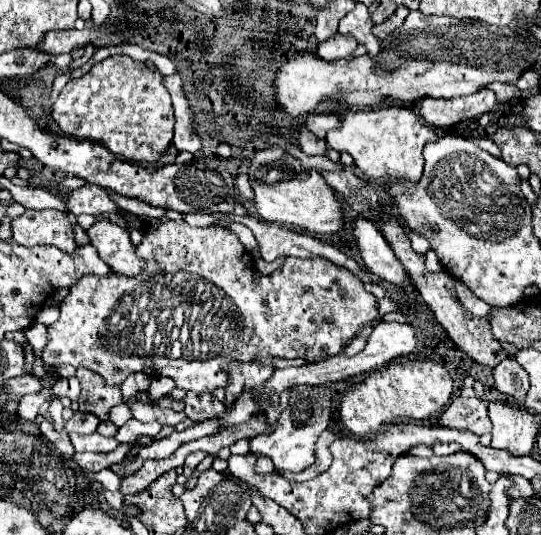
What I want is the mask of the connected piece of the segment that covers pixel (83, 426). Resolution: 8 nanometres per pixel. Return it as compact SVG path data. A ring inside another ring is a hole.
M79 413L75 417L71 417L65 423L65 430L70 433L92 434L96 432L97 425L100 420L91 413Z

